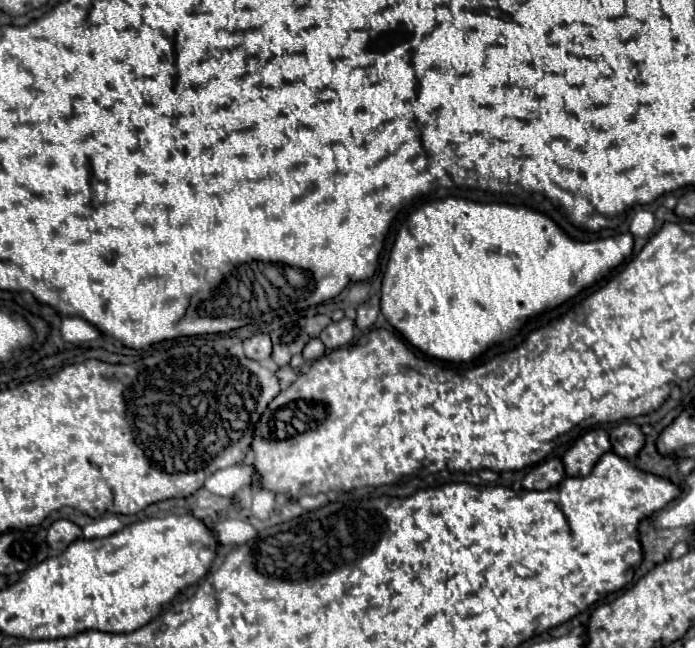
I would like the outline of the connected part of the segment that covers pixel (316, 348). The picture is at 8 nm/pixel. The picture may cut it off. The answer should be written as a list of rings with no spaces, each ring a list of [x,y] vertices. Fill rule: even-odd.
[[[314,338],[314,340],[310,340],[310,342],[306,344],[302,356],[304,356],[308,362],[312,362],[312,360],[318,360],[318,358],[323,356],[325,352],[326,348],[324,344],[322,344],[321,340],[319,338]]]

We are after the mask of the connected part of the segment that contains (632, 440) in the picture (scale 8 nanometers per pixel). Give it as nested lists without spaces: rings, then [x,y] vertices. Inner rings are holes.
[[[626,422],[626,424],[620,424],[618,428],[614,428],[610,432],[610,440],[614,446],[614,454],[626,456],[630,460],[634,460],[638,456],[638,452],[644,448],[644,442],[646,442],[640,426],[636,426],[632,422]]]

